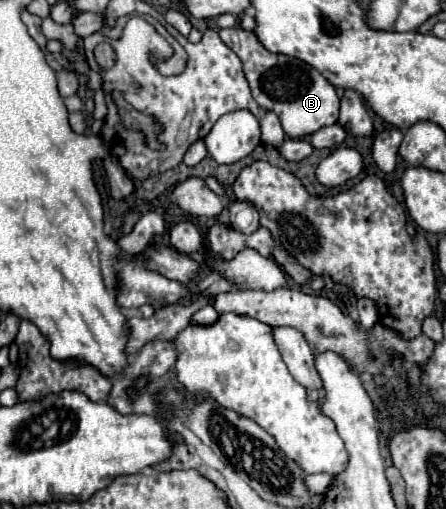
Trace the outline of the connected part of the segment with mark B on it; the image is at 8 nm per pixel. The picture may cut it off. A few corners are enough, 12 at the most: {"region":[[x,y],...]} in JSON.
{"region":[[219,29],[253,99],[287,137],[337,123],[317,69],[267,51],[253,31]]}

